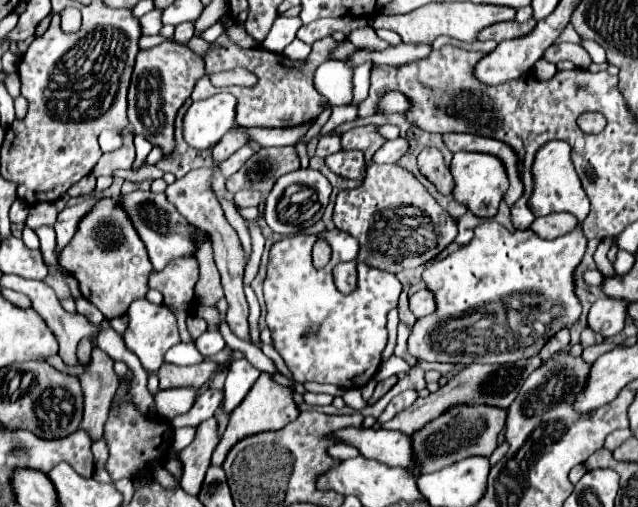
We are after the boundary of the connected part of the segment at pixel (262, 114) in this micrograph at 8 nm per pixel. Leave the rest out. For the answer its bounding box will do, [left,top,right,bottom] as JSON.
[192,34,338,128]

